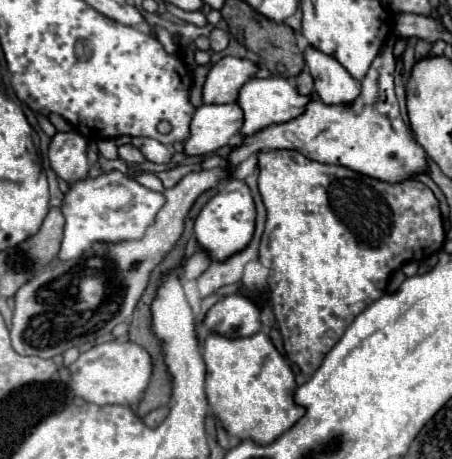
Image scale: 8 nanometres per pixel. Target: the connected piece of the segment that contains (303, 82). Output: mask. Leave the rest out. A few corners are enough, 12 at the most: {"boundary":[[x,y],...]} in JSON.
{"boundary":[[302,71],[296,77],[296,87],[302,95],[314,91],[310,73]]}

